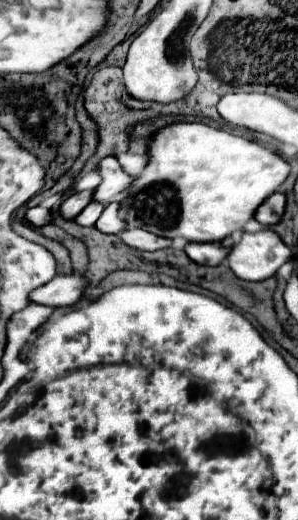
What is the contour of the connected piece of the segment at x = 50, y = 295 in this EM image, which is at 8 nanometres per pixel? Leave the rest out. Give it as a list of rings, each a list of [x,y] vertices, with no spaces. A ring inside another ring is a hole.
[[[75,273],[57,275],[53,281],[35,289],[31,293],[31,301],[51,307],[75,305],[83,297],[87,287],[89,287],[89,279],[85,279],[85,275],[75,275]]]

